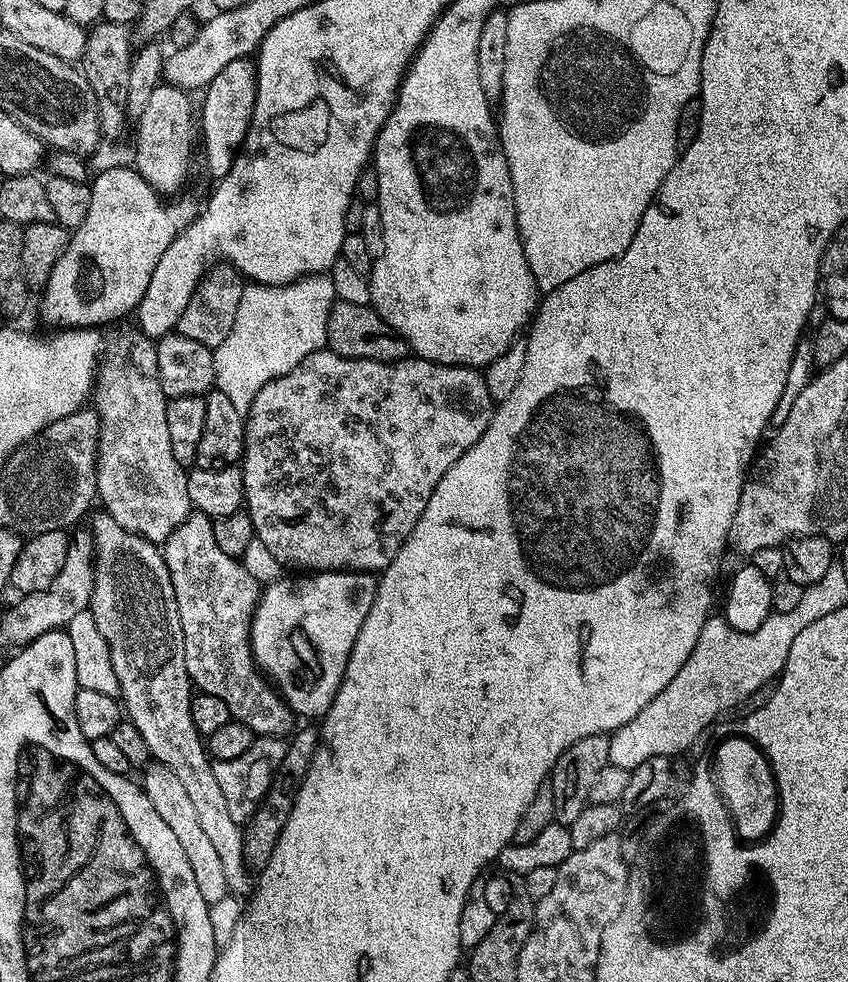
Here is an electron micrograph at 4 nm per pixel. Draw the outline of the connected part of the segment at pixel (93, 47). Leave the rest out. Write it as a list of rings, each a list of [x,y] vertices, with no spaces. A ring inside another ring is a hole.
[[[109,20],[91,25],[82,61],[84,77],[96,99],[100,115],[100,131],[105,137],[116,140],[130,124],[126,102],[126,81],[130,78],[130,66],[134,55],[129,25],[115,24]]]

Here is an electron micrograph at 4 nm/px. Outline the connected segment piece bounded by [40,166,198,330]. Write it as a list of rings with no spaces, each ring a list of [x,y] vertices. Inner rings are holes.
[[[132,166],[104,168],[96,177],[91,177],[90,187],[92,193],[86,222],[69,235],[66,250],[62,258],[58,258],[58,266],[54,266],[42,289],[41,296],[44,297],[40,300],[40,316],[56,330],[94,328],[112,324],[123,316],[131,317],[146,294],[146,286],[150,286],[150,274],[154,274],[158,258],[166,254],[166,246],[189,228],[198,215],[198,204],[196,208],[190,197],[180,194],[175,198],[162,198],[161,193],[154,191],[150,182],[138,175]]]

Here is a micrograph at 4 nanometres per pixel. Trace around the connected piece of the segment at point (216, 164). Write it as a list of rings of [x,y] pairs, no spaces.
[[[251,59],[235,60],[203,89],[204,101],[198,104],[198,132],[204,135],[204,160],[219,178],[230,170],[236,153],[244,147],[244,139],[254,114],[256,101],[256,66]]]

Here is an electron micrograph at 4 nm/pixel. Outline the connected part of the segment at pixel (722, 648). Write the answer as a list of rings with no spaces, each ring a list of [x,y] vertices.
[[[774,614],[768,616],[766,622],[762,622],[762,626],[758,626],[758,630],[753,632],[734,630],[724,620],[723,615],[709,615],[702,626],[702,634],[698,634],[698,642],[694,642],[694,650],[690,658],[686,658],[682,670],[674,674],[670,686],[666,686],[666,690],[662,690],[658,698],[642,706],[642,710],[638,710],[636,717],[626,722],[626,726],[622,726],[617,732],[608,736],[610,742],[608,762],[631,770],[642,766],[646,758],[659,756],[676,758],[679,752],[686,751],[703,734],[704,728],[711,729],[721,719],[719,716],[723,712],[728,712],[731,708],[735,709],[742,701],[748,699],[750,694],[754,694],[754,690],[758,690],[763,684],[775,681],[784,668],[793,642],[792,636],[788,636],[788,620],[778,620]]]

